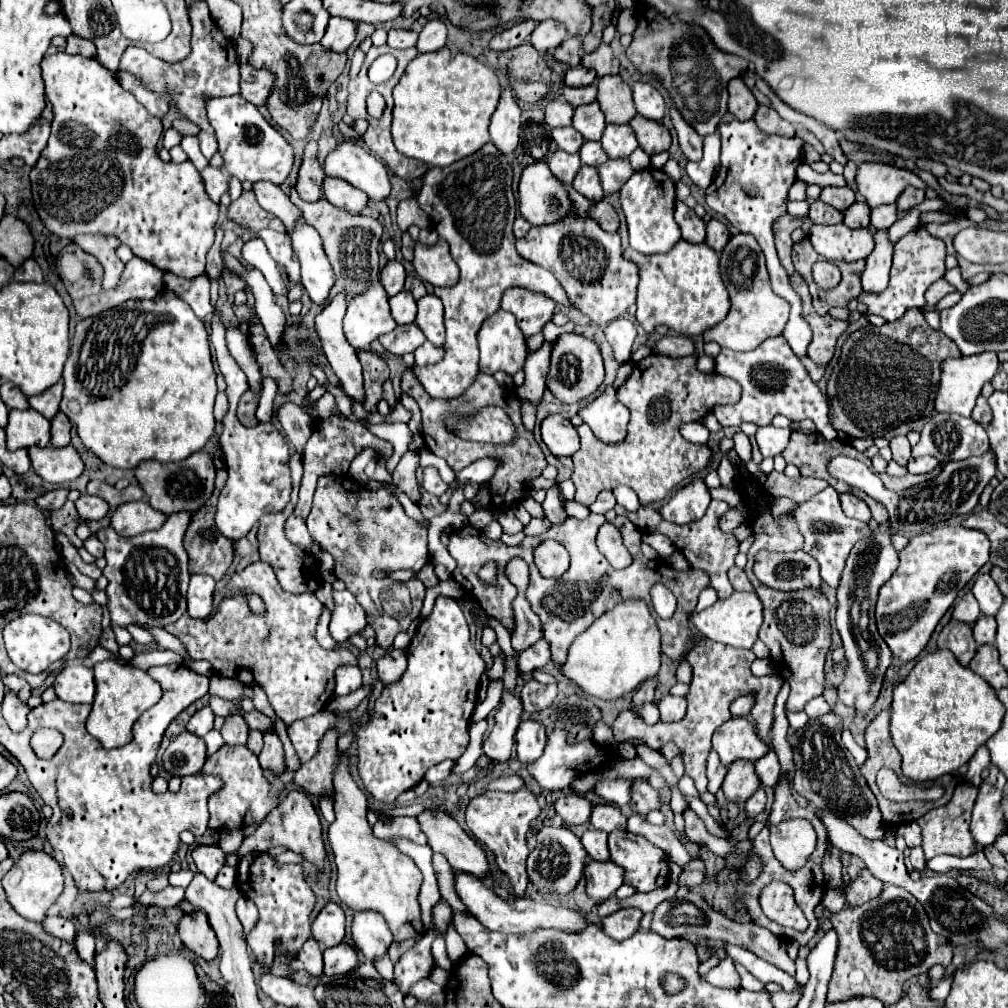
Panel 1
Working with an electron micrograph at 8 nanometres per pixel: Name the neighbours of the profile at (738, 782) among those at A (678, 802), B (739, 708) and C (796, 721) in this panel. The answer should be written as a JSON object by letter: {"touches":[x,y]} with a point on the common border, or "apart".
{"A":"apart","B":"apart","C":"apart"}

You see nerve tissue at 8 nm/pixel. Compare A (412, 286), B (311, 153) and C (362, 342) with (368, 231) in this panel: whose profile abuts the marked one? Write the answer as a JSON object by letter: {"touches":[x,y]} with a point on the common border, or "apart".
{"A":"apart","B":{"touches":[304,199]},"C":{"touches":[364,291]}}

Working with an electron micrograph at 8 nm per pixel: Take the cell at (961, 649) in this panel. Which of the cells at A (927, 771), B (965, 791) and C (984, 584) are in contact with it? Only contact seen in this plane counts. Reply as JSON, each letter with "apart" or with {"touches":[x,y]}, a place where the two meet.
{"A":{"touches":[954,655]},"B":"apart","C":"apart"}

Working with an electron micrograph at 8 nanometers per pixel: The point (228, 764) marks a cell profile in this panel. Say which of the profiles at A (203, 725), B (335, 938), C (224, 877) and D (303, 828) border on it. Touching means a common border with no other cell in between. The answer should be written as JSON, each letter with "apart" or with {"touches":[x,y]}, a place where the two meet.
{"A":"apart","B":"apart","C":"apart","D":{"touches":[270,811]}}

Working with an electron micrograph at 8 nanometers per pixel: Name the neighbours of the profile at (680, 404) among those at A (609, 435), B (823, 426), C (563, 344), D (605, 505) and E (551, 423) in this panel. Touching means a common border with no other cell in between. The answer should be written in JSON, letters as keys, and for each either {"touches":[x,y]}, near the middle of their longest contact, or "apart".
{"A":{"touches":[626,427]},"B":{"touches":[736,382]},"C":"apart","D":{"touches":[599,494]},"E":{"touches":[579,441]}}

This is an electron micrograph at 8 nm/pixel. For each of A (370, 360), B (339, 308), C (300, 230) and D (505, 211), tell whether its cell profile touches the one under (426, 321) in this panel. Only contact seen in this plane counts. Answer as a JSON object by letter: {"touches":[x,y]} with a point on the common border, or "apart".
{"A":"apart","B":"apart","C":"apart","D":{"touches":[442,316]}}

